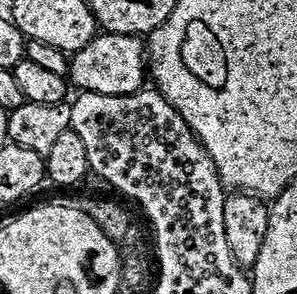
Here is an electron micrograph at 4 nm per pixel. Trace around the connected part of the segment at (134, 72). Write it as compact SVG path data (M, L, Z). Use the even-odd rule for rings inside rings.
M98 33L69 60L69 82L80 91L107 95L129 95L141 90L140 78L146 75L146 43L141 36L126 33Z

